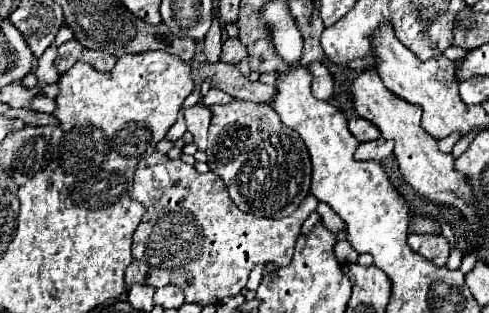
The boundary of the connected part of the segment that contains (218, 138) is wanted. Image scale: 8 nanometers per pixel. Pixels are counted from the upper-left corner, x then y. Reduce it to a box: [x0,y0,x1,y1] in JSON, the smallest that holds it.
[207,99,311,217]

